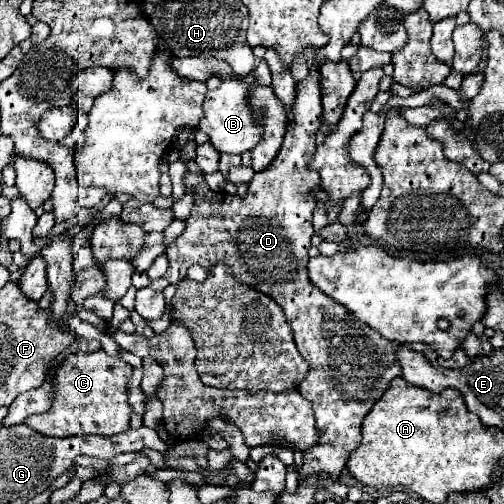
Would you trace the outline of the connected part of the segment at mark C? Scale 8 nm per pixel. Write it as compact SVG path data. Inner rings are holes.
M98 349L92 353L70 353L60 363L54 379L56 395L46 413L28 417L26 425L42 435L116 435L128 429L132 407L128 403L128 381L134 367L118 357L110 357Z

